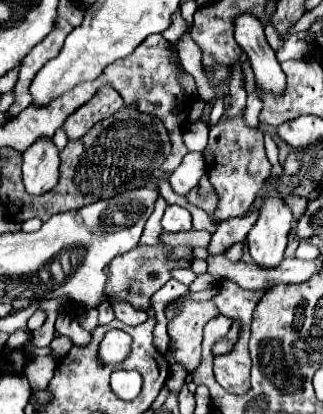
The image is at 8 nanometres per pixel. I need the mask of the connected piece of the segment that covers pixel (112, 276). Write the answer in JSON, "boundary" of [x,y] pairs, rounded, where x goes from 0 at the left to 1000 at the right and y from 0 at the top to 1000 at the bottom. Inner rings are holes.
{"boundary":[[[511,587],[486,592],[430,592],[406,601],[399,611],[381,611],[356,621],[337,640],[337,674],[325,717],[393,727],[424,751],[461,751],[467,746],[467,717],[529,674],[536,650],[579,650],[598,635],[604,616],[591,597],[523,597]]]}

